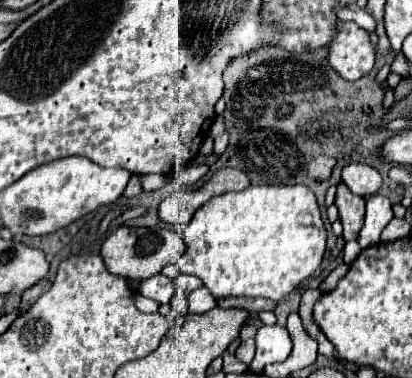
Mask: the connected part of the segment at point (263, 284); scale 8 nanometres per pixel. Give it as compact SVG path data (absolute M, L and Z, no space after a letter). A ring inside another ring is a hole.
M251 185L239 193L213 197L183 229L187 251L179 257L179 273L197 275L213 297L265 297L281 301L321 265L327 231L315 195L303 185Z

